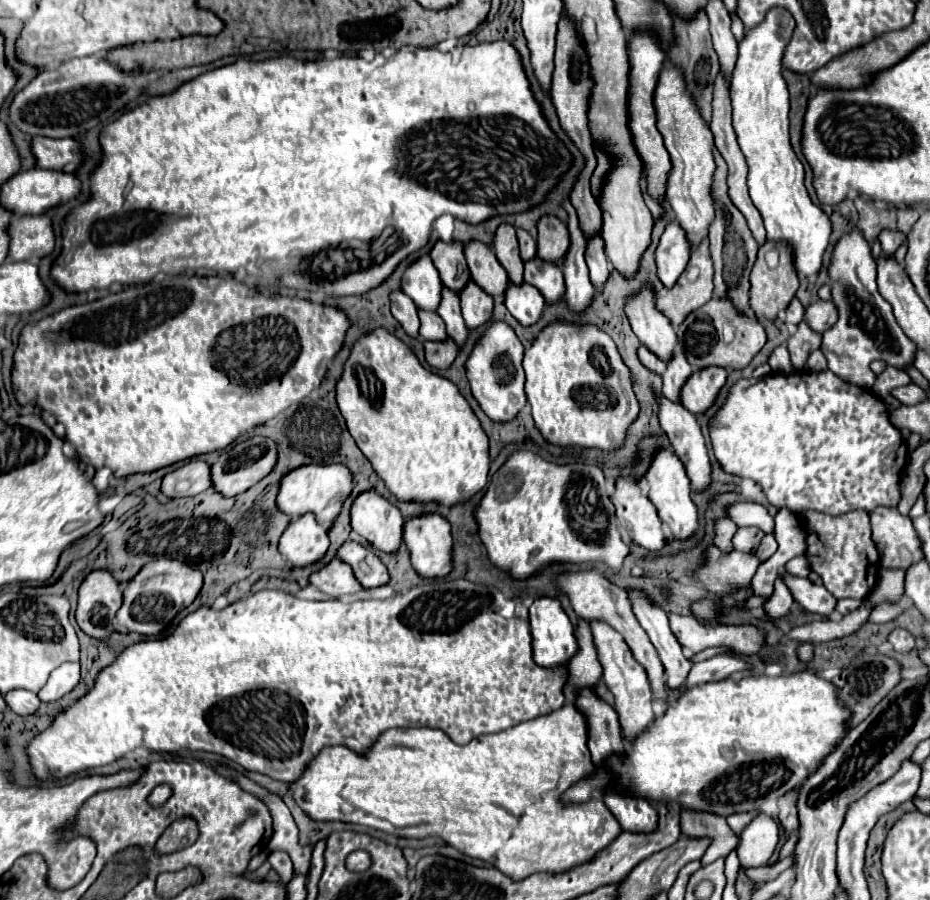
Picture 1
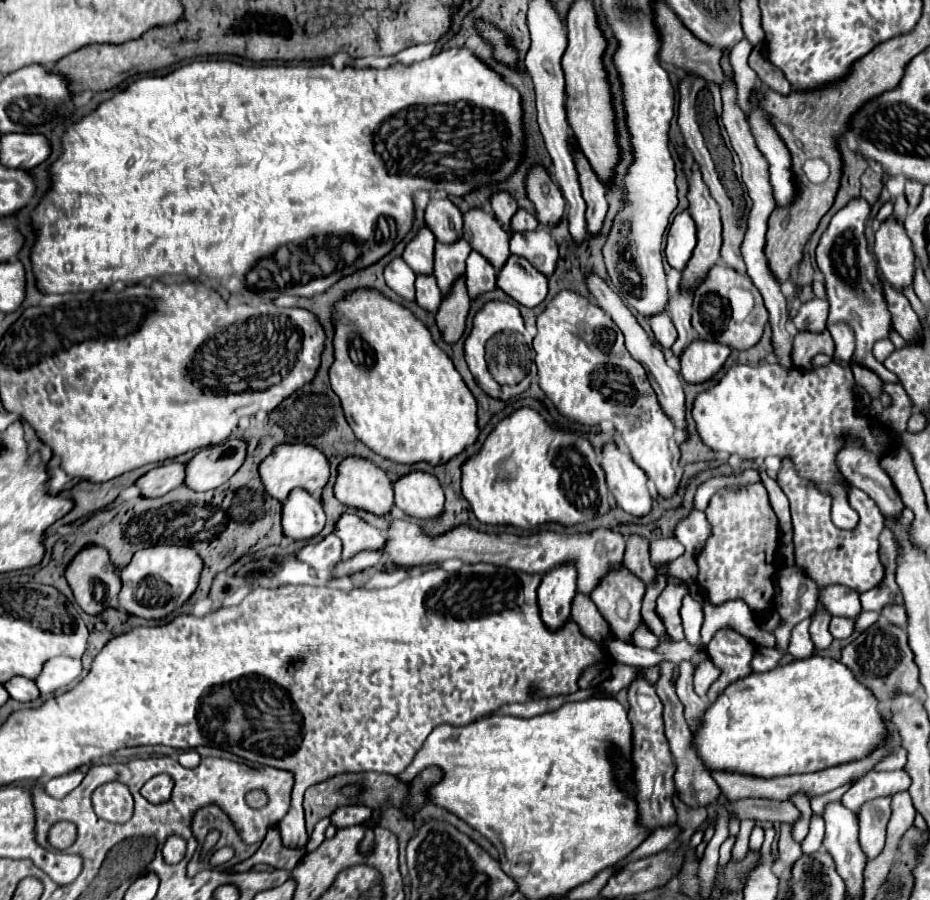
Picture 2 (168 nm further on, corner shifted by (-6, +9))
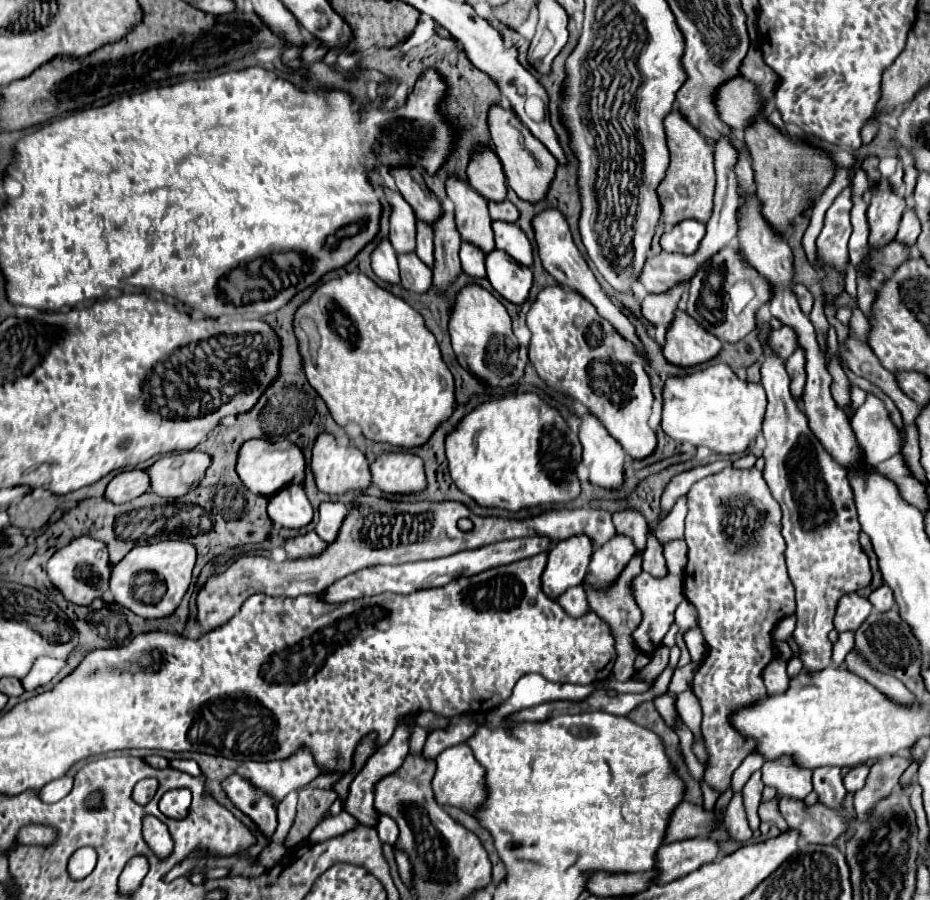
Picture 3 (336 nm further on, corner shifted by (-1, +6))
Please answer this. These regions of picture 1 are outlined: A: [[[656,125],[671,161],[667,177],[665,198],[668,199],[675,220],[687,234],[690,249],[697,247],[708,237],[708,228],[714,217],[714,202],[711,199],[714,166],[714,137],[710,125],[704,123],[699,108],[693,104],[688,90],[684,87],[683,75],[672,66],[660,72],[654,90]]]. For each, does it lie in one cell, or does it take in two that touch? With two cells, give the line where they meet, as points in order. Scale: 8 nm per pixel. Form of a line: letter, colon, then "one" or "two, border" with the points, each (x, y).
A: one

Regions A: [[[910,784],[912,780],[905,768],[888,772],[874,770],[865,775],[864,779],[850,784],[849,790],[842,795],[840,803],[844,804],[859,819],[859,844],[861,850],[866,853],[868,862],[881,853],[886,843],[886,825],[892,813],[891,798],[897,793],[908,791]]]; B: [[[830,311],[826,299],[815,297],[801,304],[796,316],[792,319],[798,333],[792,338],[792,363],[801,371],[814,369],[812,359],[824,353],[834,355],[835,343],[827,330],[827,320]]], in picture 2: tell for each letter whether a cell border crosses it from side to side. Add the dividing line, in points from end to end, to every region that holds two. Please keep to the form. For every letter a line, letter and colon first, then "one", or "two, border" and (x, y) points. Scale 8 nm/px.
A: two, border (890, 798), (879, 797), (867, 801), (860, 808), (859, 818)
B: two, border (826, 328), (818, 332), (805, 329), (798, 331)

